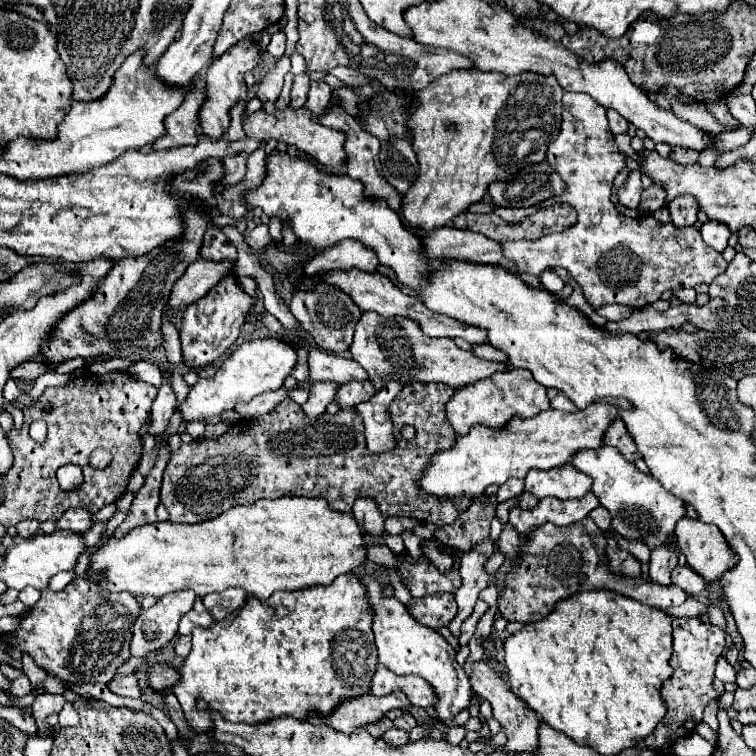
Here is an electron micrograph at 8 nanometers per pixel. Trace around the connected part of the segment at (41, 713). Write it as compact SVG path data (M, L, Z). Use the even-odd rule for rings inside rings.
M36 693L34 695L32 713L36 717L40 737L49 737L52 734L53 728L48 728L47 717L52 713L60 713L62 705L64 705L62 695L52 695L52 693Z

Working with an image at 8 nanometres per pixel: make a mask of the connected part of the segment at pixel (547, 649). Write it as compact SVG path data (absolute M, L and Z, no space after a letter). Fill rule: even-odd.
M610 589L566 597L544 619L524 625L504 641L510 691L524 699L548 725L578 741L578 745L592 747L602 755L634 747L654 731L666 713L666 705L660 701L660 687L672 671L668 665L672 655L672 619L672 615L660 609L652 609Z

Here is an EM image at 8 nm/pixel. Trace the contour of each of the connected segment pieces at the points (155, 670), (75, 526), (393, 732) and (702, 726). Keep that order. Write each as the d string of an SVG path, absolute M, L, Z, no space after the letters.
M156 663L146 669L146 679L154 693L164 695L168 689L172 689L180 681L180 671L168 663Z
M68 509L62 519L56 521L56 529L68 529L72 533L84 533L86 529L92 527L92 521L90 521L90 513L84 511L84 509Z
M392 727L392 729L388 729L384 733L382 739L388 741L388 745L404 745L404 743L408 743L408 731L402 731L402 729Z
M701 721L696 726L695 731L713 746L716 746L716 743L718 742L718 733L713 731L704 721Z

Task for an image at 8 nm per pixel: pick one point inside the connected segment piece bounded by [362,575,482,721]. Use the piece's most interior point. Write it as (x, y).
(405, 647)

